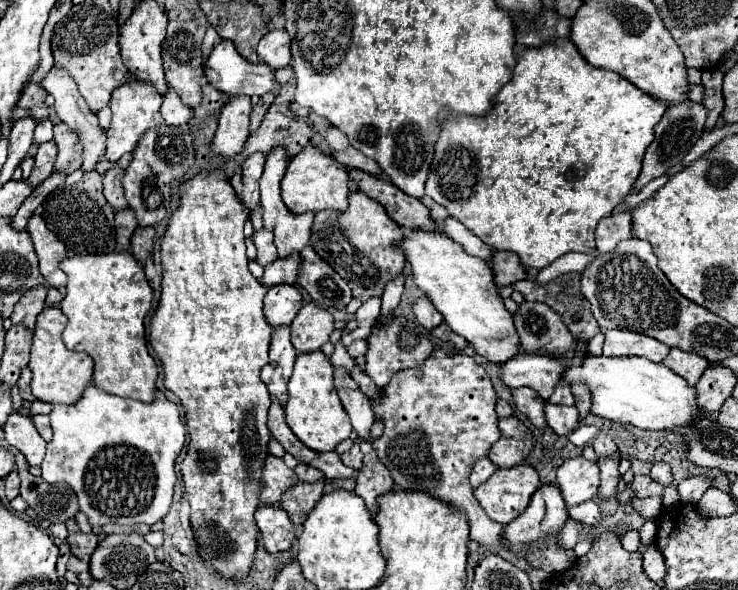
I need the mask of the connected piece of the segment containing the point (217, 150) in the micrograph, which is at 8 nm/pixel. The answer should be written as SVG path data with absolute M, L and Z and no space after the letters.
M250 96L230 98L222 106L218 118L218 130L212 144L214 154L230 158L242 150L250 132L250 112L252 112Z

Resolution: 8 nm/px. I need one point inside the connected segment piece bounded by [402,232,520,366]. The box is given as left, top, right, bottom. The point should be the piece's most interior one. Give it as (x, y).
(462, 287)

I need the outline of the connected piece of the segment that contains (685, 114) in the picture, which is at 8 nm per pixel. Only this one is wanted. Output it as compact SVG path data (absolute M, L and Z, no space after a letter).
M682 102L682 106L670 106L666 110L666 114L662 116L662 120L656 124L656 138L652 142L652 146L648 146L646 150L646 156L644 156L644 162L642 162L642 172L634 184L634 188L644 188L652 178L658 178L662 174L666 174L666 170L672 166L672 164L678 164L686 152L700 140L702 132L704 132L704 122L706 122L706 108L698 102Z

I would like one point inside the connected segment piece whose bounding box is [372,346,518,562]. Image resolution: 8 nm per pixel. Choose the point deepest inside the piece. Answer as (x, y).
(439, 418)

